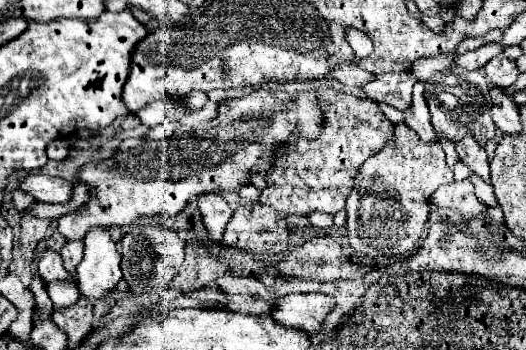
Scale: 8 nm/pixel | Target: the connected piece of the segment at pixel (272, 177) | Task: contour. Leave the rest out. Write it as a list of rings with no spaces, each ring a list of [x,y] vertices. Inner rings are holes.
[[[320,87],[312,93],[316,95],[324,117],[320,137],[306,139],[302,133],[290,133],[288,141],[274,149],[272,167],[270,173],[266,173],[266,187],[258,204],[239,207],[226,225],[222,241],[228,241],[250,255],[284,255],[288,251],[290,241],[286,237],[286,215],[308,215],[310,211],[334,215],[344,209],[358,167],[370,155],[380,151],[392,135],[394,125],[384,117],[374,101],[334,87]],[[316,165],[322,165],[322,169],[312,169]]]

